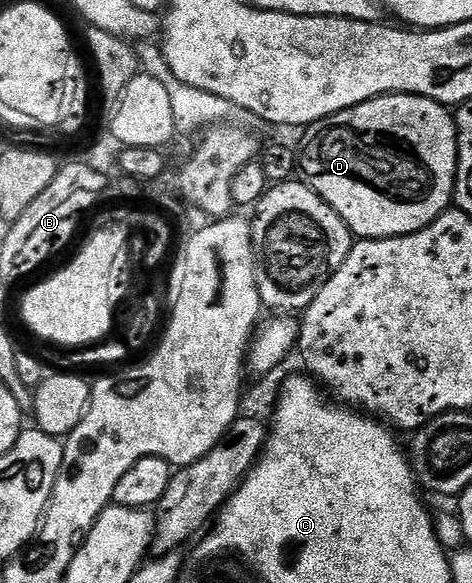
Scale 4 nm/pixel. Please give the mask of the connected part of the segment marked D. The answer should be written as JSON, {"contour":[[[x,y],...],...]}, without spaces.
{"contour":[[[384,94],[315,122],[298,154],[303,181],[342,220],[357,239],[397,238],[426,228],[453,205],[456,192],[456,119],[453,111],[417,94]]]}

